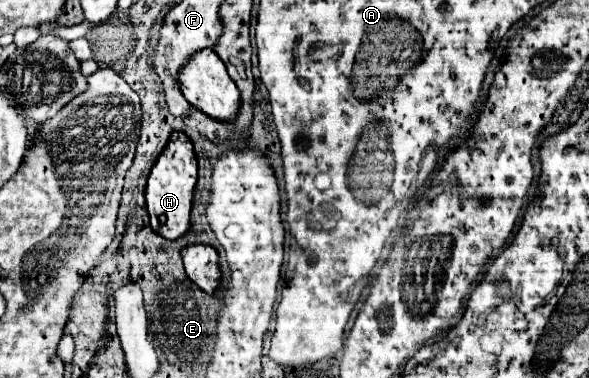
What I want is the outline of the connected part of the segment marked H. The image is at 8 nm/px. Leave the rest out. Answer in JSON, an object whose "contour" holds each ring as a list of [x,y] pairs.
{"contour":[[[172,131],[170,141],[156,159],[146,185],[146,207],[150,213],[150,225],[158,235],[166,239],[178,239],[190,229],[190,209],[196,181],[198,173],[192,141],[188,139],[186,133]]]}

